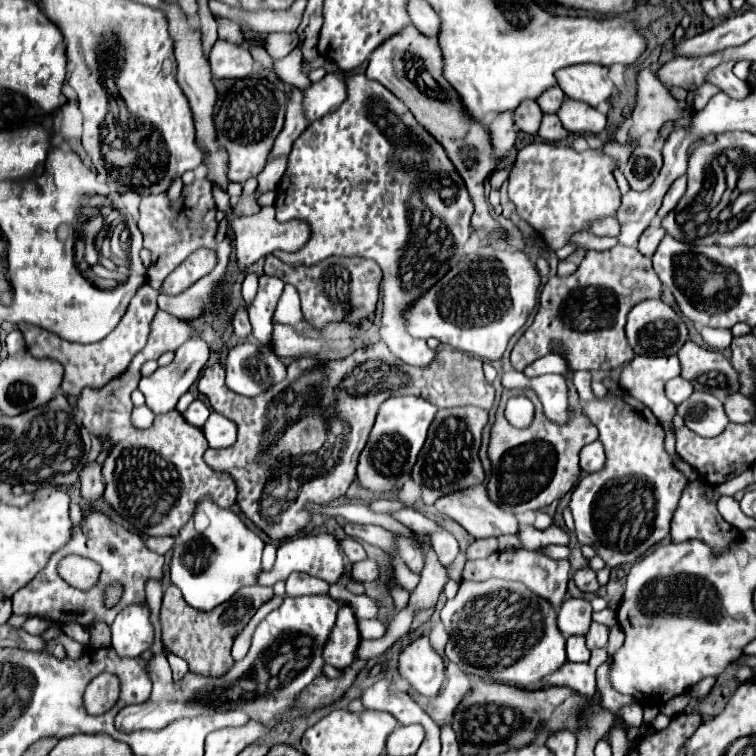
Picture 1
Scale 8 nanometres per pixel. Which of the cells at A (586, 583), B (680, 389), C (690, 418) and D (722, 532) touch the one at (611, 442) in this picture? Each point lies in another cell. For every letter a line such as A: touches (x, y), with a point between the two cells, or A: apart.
A: touches (597, 580)
B: apart
C: apart
D: touches (676, 507)

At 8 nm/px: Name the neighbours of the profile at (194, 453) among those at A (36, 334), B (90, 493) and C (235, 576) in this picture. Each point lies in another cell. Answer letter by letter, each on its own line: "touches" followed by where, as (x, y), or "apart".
A: touches (128, 365)
B: touches (103, 479)
C: touches (197, 506)

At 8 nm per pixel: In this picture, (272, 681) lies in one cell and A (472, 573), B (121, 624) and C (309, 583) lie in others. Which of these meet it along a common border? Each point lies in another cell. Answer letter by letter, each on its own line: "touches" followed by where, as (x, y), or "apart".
A: apart
B: touches (152, 625)
C: touches (306, 594)

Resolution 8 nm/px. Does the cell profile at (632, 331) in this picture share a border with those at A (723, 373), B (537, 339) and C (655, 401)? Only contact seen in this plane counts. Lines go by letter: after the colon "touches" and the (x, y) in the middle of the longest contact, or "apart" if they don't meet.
A: touches (682, 345)
B: touches (626, 321)
C: touches (655, 356)

